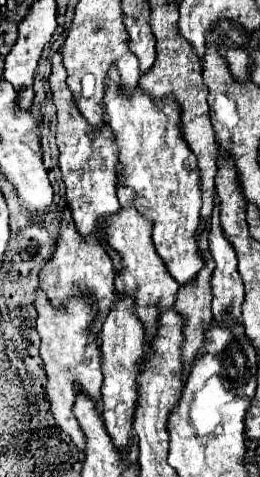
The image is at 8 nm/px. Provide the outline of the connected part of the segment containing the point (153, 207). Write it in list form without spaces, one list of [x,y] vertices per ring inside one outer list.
[[[110,71],[106,81],[106,95],[104,95],[104,117],[114,133],[114,143],[118,147],[118,169],[116,169],[116,187],[130,187],[134,189],[134,207],[142,213],[144,219],[152,221],[152,241],[156,253],[162,257],[168,273],[178,285],[188,285],[196,279],[198,271],[204,267],[204,261],[196,255],[196,239],[194,231],[200,221],[200,207],[202,207],[202,193],[198,187],[198,169],[196,169],[196,155],[188,149],[180,135],[180,107],[172,99],[150,99],[140,89],[132,95],[124,95],[118,85],[118,71]]]

